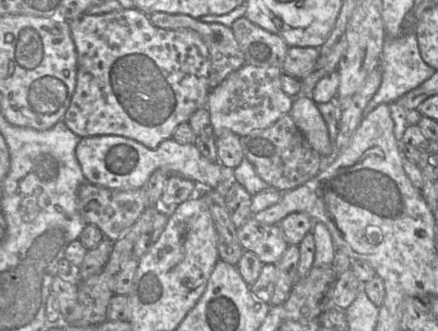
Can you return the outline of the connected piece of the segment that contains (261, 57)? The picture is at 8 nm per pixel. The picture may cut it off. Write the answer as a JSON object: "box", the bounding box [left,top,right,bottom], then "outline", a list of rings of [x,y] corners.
{"box":[230,17,289,66],"outline":[[[246,17],[235,20],[230,27],[244,55],[246,65],[281,66],[289,46],[276,34],[255,25]]]}

